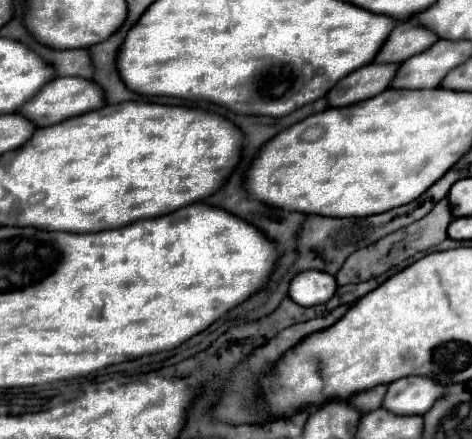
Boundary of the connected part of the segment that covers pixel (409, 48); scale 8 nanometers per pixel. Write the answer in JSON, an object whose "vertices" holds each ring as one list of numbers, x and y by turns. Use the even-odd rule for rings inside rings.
{"vertices":[[398,23,378,51,374,63,402,63,408,57,422,53,436,41,438,37,424,27,414,23]]}

